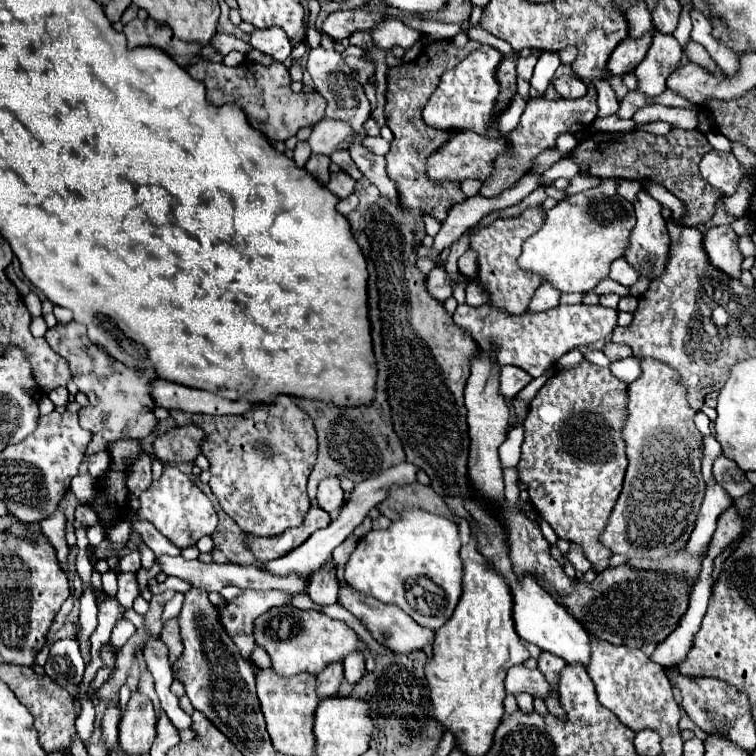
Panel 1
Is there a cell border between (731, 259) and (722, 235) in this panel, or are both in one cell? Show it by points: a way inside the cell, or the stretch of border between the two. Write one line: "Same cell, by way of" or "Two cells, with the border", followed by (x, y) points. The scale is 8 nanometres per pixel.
Same cell, by way of (726, 248)

